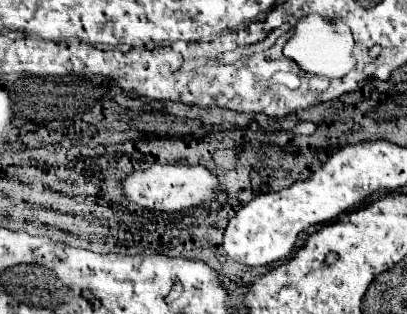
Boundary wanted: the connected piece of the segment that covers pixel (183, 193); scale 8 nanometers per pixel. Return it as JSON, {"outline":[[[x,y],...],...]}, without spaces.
{"outline":[[[154,163],[148,171],[136,171],[136,175],[128,175],[128,179],[124,179],[122,183],[124,193],[138,205],[142,207],[150,207],[150,209],[160,209],[160,211],[180,211],[180,209],[188,209],[188,207],[196,207],[200,205],[204,199],[212,199],[218,193],[218,177],[204,169],[204,167],[186,167],[186,165],[160,165]]]}

